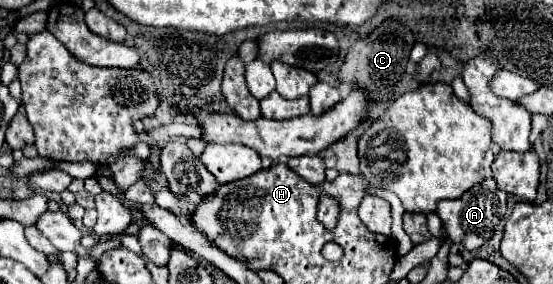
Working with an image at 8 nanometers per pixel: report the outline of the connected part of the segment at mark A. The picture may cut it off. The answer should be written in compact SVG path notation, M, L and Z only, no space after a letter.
M487 178L481 184L475 184L469 192L465 192L457 200L441 200L437 204L435 212L441 218L441 222L447 230L447 238L451 242L463 244L465 250L475 250L475 248L479 248L479 246L483 246L491 240L491 236L495 234L499 222L505 218L507 194L497 188L493 178Z

